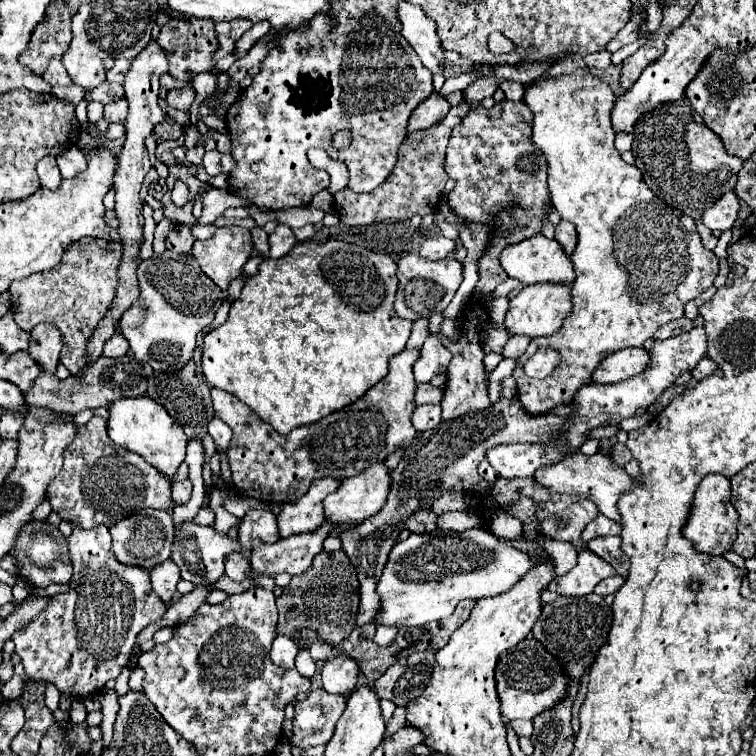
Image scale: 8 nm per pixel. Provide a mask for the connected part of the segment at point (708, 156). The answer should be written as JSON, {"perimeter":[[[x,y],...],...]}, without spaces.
{"perimeter":[[[685,102],[661,104],[655,110],[639,118],[639,152],[635,154],[635,166],[643,172],[643,180],[659,198],[671,198],[691,194],[689,212],[697,224],[701,214],[715,204],[723,194],[731,192],[737,184],[737,174],[743,166],[741,158],[729,156],[721,138],[711,132],[705,124],[697,124],[691,114],[691,106]]]}

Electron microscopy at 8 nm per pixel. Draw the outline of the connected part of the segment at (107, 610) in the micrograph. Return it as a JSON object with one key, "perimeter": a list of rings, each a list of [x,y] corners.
{"perimeter":[[[107,526],[81,530],[73,528],[69,540],[69,556],[73,566],[73,576],[69,582],[69,590],[65,594],[51,596],[47,606],[21,630],[17,630],[11,640],[15,642],[15,652],[21,658],[25,674],[29,678],[45,678],[55,684],[61,694],[69,694],[73,698],[87,698],[91,694],[99,694],[109,680],[115,680],[125,666],[131,648],[135,644],[137,634],[149,624],[165,614],[165,604],[151,592],[151,580],[147,580],[149,570],[125,566],[111,556],[111,534]]]}

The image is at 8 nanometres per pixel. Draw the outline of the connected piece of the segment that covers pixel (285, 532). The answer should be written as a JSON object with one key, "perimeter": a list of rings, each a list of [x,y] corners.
{"perimeter":[[[319,478],[319,480],[313,480],[309,492],[303,498],[299,498],[293,504],[283,504],[277,516],[281,538],[319,528],[319,524],[323,524],[325,520],[323,500],[327,498],[327,494],[335,492],[337,486],[339,482],[333,478]]]}

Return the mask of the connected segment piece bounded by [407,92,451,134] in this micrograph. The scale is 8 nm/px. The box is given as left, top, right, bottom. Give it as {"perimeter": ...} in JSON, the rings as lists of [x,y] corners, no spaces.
{"perimeter":[[[433,92],[427,100],[423,100],[423,104],[419,104],[419,108],[415,108],[415,112],[411,114],[411,120],[409,120],[409,126],[407,126],[407,132],[413,134],[417,130],[427,130],[431,128],[433,124],[437,124],[439,120],[443,120],[449,112],[449,102],[447,98],[439,96],[437,92]]]}

